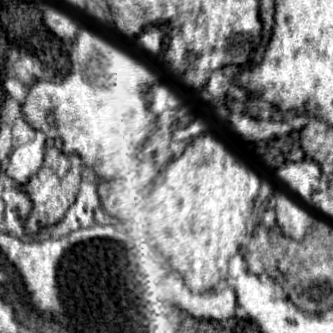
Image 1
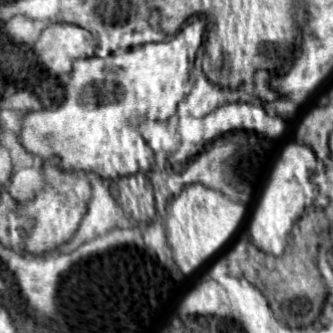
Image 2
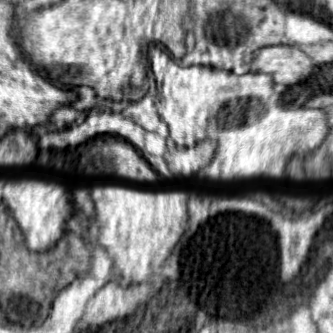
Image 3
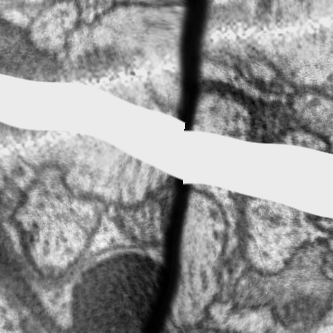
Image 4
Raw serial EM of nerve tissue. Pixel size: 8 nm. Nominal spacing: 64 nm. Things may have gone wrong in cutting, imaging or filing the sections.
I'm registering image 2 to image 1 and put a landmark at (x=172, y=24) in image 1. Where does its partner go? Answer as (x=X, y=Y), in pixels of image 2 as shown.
(x=209, y=17)

